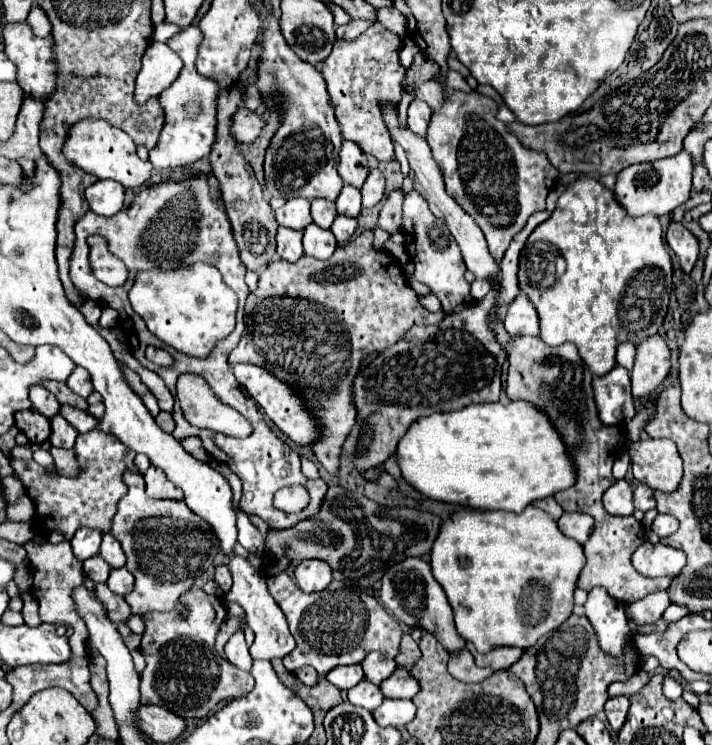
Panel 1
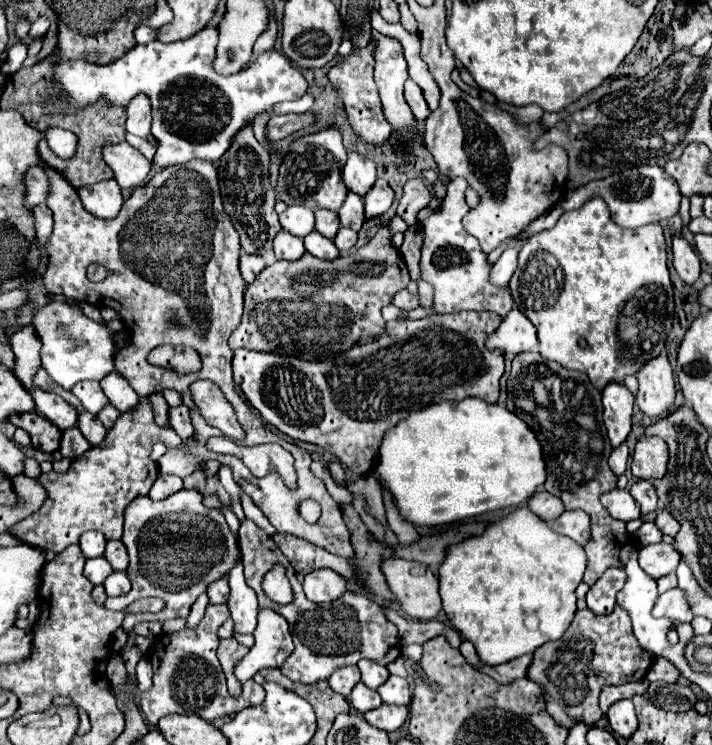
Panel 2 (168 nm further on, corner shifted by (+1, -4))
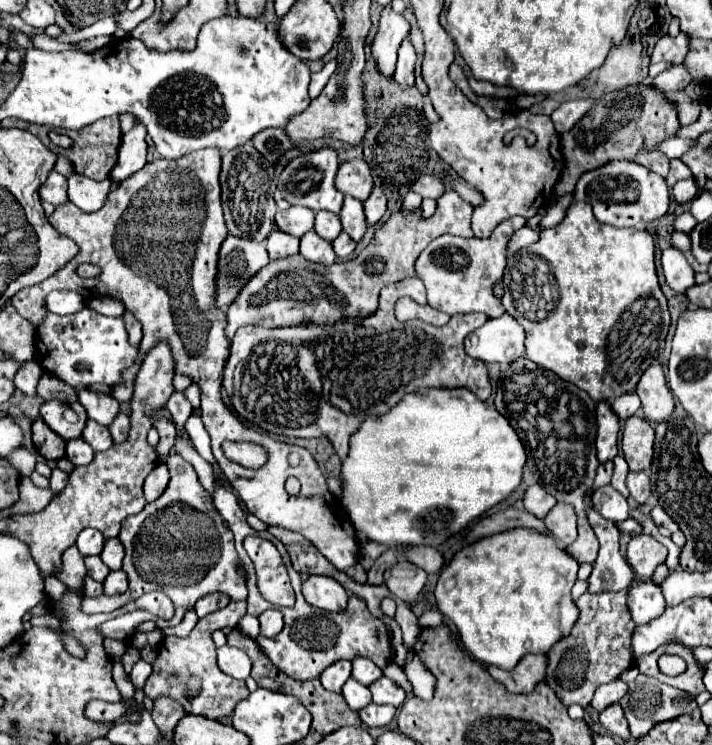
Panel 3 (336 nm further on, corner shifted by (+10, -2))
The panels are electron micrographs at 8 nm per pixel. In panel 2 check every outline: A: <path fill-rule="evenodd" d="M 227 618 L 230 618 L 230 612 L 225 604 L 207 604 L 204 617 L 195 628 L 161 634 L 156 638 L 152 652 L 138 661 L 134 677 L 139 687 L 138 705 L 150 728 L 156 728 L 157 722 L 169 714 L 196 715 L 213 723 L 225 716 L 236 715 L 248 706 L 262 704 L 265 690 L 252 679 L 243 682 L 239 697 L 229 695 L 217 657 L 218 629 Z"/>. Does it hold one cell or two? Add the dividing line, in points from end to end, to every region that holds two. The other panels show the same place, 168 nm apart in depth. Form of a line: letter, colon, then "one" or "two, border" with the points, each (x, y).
A: two, border (146, 656), (152, 668), (151, 682), (145, 690), (139, 691)

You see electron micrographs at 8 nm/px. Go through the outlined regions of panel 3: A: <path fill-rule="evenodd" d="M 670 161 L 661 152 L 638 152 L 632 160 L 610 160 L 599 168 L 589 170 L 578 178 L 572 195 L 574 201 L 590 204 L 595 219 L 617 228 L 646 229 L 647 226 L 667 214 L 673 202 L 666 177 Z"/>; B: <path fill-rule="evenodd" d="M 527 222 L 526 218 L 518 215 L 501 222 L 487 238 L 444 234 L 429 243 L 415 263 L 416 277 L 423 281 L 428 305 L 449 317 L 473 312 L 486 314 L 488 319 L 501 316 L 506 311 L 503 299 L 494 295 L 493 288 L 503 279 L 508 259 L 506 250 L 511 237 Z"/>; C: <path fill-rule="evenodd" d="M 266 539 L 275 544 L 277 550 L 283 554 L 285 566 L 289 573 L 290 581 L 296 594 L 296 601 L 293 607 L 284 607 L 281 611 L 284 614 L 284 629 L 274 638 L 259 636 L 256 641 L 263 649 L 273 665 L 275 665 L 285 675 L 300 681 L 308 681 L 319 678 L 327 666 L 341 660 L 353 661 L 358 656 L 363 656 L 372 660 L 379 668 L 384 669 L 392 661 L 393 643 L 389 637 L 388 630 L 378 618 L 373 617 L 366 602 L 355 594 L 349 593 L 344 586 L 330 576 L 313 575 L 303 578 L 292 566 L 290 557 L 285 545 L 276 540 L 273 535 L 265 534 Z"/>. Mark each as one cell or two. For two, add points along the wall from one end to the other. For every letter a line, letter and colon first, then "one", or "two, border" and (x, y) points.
A: two, border (631, 160), (644, 165), (665, 179)
B: one
C: two, border (303, 578), (301, 593), (304, 599), (325, 611), (344, 610), (349, 593)

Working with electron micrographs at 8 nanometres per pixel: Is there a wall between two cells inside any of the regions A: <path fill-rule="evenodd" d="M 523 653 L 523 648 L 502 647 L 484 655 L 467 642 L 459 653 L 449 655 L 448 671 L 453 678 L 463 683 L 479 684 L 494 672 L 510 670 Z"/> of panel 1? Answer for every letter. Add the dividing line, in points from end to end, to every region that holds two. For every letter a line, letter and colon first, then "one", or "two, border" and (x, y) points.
A: two, border (466, 646), (473, 660), (478, 665), (490, 667), (494, 671)

